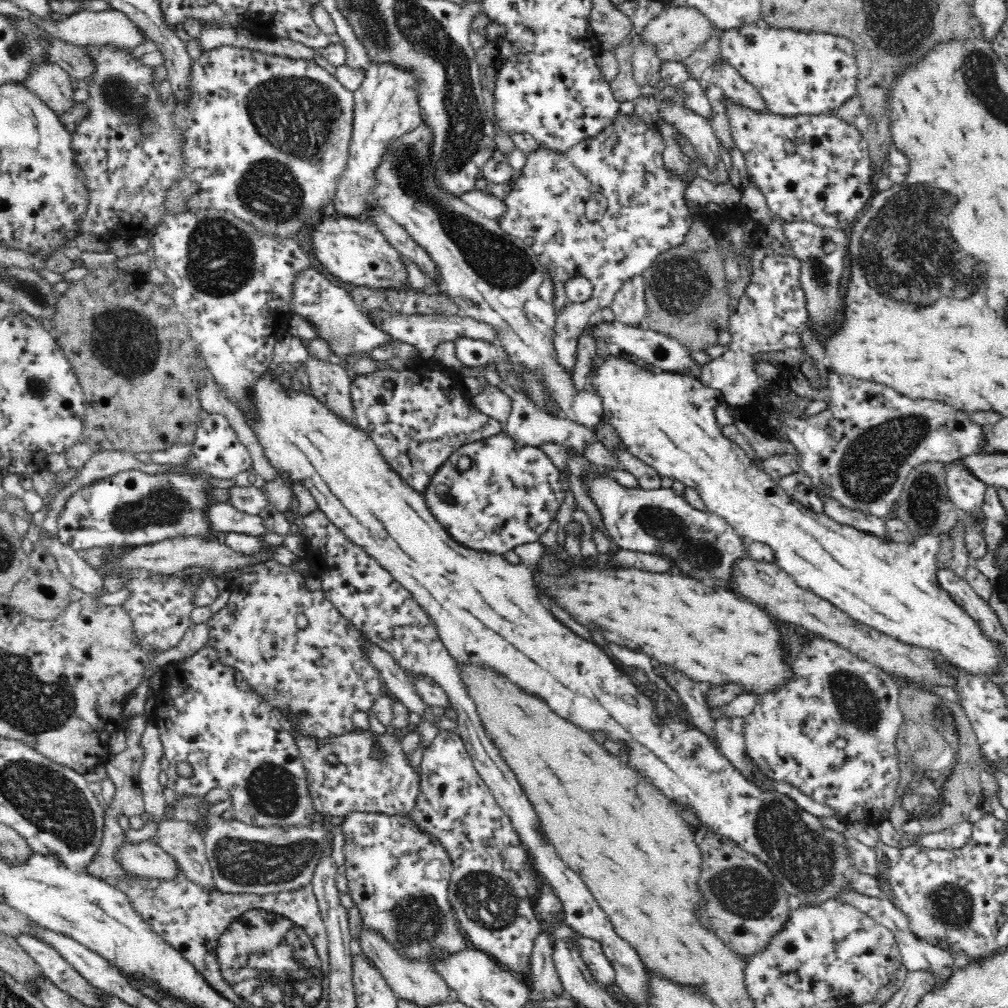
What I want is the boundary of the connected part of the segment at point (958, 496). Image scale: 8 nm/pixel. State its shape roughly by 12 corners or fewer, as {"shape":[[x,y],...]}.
{"shape":[[965,459],[945,464],[950,498],[981,510],[987,484]]}

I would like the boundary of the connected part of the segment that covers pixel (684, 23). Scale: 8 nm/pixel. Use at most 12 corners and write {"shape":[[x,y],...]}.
{"shape":[[664,6],[633,35],[666,62],[682,63],[711,36],[694,8]]}

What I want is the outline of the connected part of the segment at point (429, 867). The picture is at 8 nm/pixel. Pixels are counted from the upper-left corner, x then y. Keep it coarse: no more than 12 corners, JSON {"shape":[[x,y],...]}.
{"shape":[[405,814],[340,822],[366,925],[400,954],[469,946],[452,862]]}

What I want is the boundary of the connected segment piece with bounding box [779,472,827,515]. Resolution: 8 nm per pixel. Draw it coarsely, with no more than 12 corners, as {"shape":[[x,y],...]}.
{"shape":[[804,473],[779,485],[810,511],[827,514],[820,494]]}

